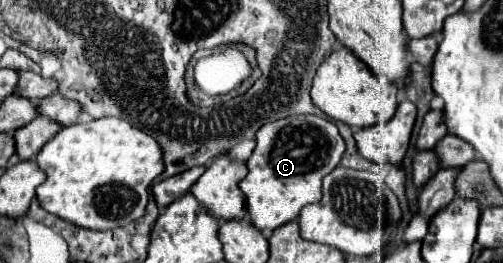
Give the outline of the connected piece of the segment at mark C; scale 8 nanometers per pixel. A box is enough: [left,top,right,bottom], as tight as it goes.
[239,115,345,235]

